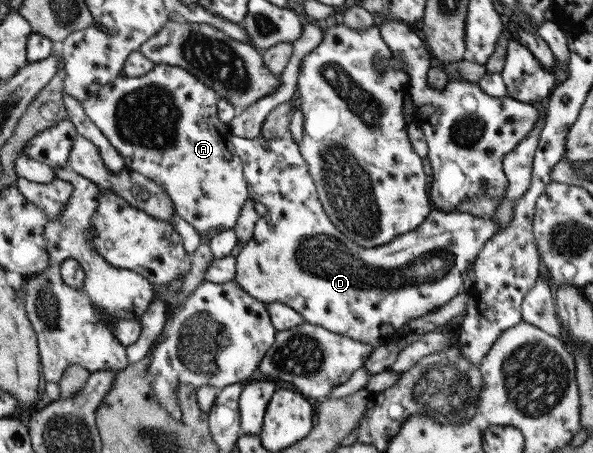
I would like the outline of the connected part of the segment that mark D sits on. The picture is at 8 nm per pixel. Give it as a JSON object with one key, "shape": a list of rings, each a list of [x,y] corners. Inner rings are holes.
{"shape":[[[230,135],[230,142],[234,153],[237,154],[242,161],[243,175],[247,182],[248,194],[254,201],[259,201],[267,207],[268,212],[265,216],[261,216],[253,231],[253,238],[247,241],[247,244],[241,249],[241,253],[236,257],[236,274],[234,277],[236,285],[238,285],[245,293],[251,295],[255,299],[262,301],[263,303],[285,303],[291,309],[298,311],[305,322],[312,323],[336,334],[346,335],[348,338],[354,339],[358,342],[365,342],[368,344],[383,343],[385,341],[391,341],[396,339],[398,331],[412,319],[424,316],[428,311],[433,311],[435,308],[439,309],[442,305],[445,305],[451,298],[454,298],[457,294],[464,290],[463,280],[469,271],[469,267],[476,260],[477,254],[480,249],[485,245],[488,239],[491,239],[493,235],[501,233],[495,216],[491,217],[477,217],[470,213],[451,212],[447,213],[441,210],[432,209],[431,213],[423,220],[422,225],[419,225],[417,229],[412,230],[409,233],[405,233],[395,237],[389,243],[382,244],[376,248],[364,248],[357,245],[354,241],[344,237],[336,228],[334,223],[331,223],[329,216],[323,209],[322,203],[317,195],[317,190],[308,172],[306,161],[301,155],[298,143],[291,139],[265,139],[262,135],[259,135],[255,139],[245,139],[243,136]]]}

